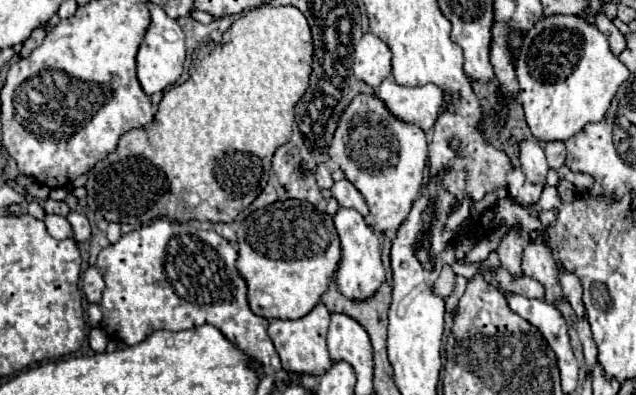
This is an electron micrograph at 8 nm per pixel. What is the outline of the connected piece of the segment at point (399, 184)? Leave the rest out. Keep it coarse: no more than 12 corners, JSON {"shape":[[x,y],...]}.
{"shape":[[358,94],[328,156],[396,232],[424,182],[426,134]]}

